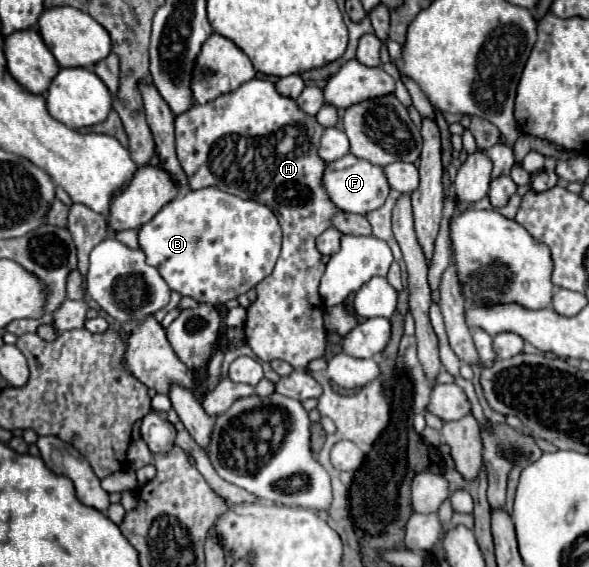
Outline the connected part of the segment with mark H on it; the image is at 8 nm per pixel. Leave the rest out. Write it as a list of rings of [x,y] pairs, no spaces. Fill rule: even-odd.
[[[251,79],[237,91],[221,95],[205,105],[193,105],[189,111],[175,117],[177,157],[191,189],[215,185],[221,191],[241,199],[263,203],[265,207],[273,209],[275,217],[279,219],[283,249],[273,273],[255,287],[257,301],[247,309],[245,335],[249,347],[261,361],[283,359],[295,369],[305,369],[311,359],[323,357],[327,339],[327,331],[323,327],[323,301],[317,291],[325,263],[321,261],[323,255],[315,247],[315,239],[331,227],[331,219],[339,213],[339,209],[323,187],[323,171],[327,163],[317,153],[323,131],[325,127],[321,127],[313,115],[307,115],[295,99],[281,95],[269,79]]]

